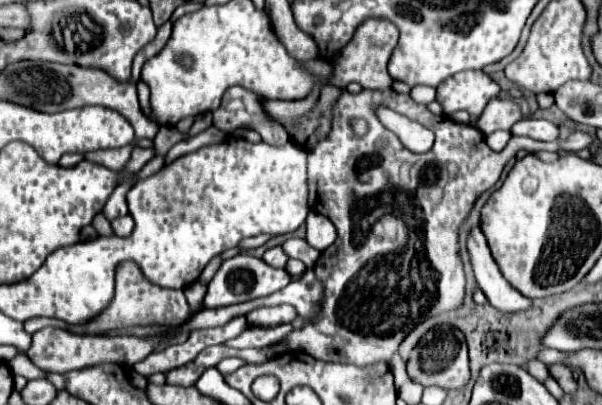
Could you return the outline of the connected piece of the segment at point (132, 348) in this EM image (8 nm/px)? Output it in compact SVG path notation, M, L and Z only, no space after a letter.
M44 327L32 335L32 347L26 353L34 365L46 372L66 373L68 371L98 365L104 361L134 365L148 357L162 337L140 339L140 337L94 337L94 335L74 335L58 327Z

